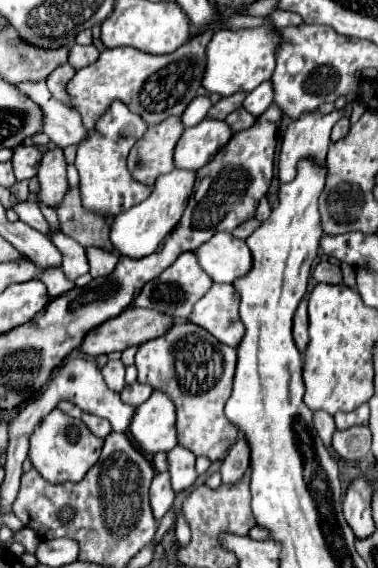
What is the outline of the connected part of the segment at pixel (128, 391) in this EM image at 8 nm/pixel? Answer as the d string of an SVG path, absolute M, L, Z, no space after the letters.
M134 383L134 385L126 385L126 387L124 387L124 391L120 393L120 397L122 397L122 401L124 401L124 403L138 407L140 403L144 403L144 401L152 395L152 391L154 391L154 389L152 389L152 387L148 387L148 385Z

